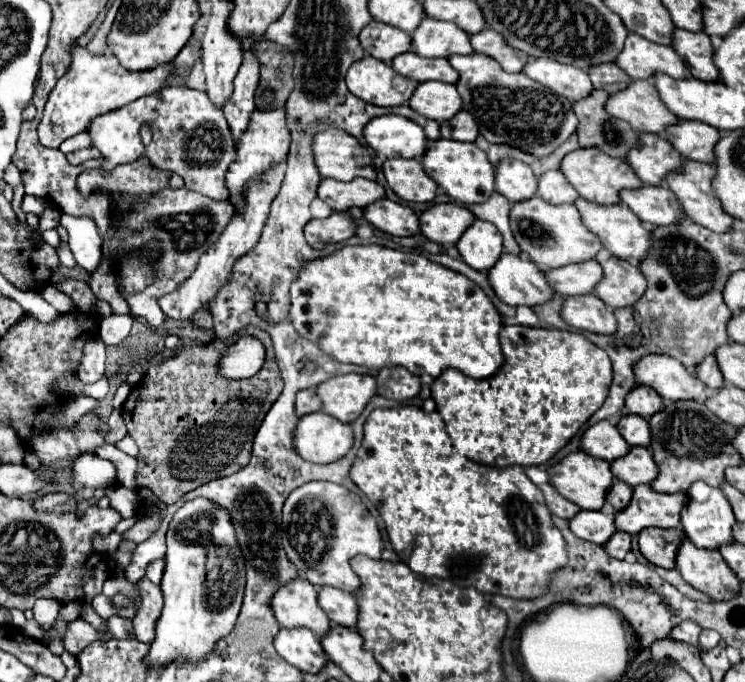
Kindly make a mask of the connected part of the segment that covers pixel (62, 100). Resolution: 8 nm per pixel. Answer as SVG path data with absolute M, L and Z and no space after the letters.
M77 42L71 44L71 66L63 74L63 78L57 82L53 92L47 100L47 110L43 112L43 118L39 122L39 142L49 148L59 148L59 144L79 132L85 132L89 122L101 114L115 108L121 108L141 96L153 94L165 86L167 76L175 68L159 66L155 70L145 72L131 72L125 70L115 56L95 56L89 50L81 48Z

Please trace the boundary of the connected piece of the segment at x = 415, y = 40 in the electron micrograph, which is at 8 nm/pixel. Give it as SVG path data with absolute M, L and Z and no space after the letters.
M425 16L411 34L411 48L425 58L449 58L451 54L471 54L469 34L453 22L441 22Z

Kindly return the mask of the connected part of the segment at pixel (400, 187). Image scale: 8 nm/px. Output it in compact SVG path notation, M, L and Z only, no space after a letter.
M417 158L385 160L383 174L389 188L407 202L431 202L437 194L437 184L423 172Z

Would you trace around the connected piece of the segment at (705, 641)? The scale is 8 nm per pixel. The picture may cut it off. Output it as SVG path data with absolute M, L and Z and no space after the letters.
M701 630L701 634L699 634L699 646L703 650L709 650L709 648L717 646L719 642L721 642L721 636L717 632L713 632L713 630Z

